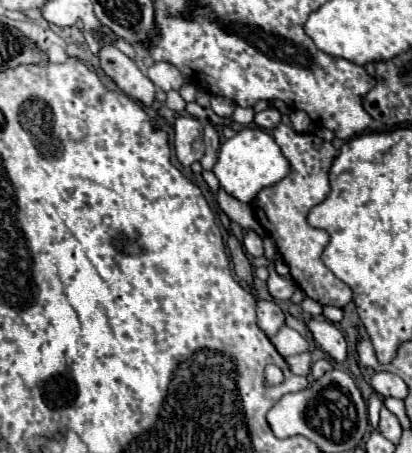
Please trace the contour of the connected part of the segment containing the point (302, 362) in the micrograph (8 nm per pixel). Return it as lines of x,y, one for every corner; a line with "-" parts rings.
302,352
302,354
294,354
294,356
288,356
286,358
290,370
294,374
302,374
306,376
310,372
310,366
312,366
312,358
310,358
310,352

